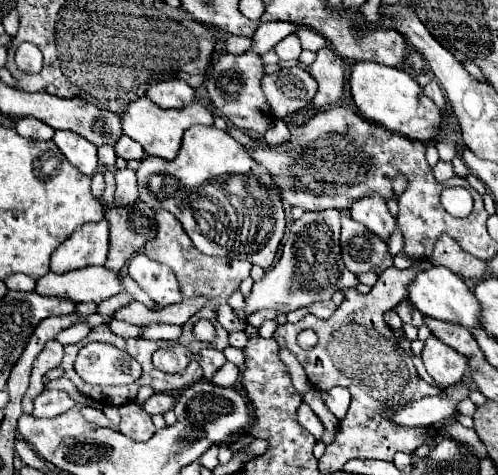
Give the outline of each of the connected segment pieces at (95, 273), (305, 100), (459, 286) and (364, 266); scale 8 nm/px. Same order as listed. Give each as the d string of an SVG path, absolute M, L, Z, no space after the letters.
M88 266L66 274L48 272L36 280L36 292L42 296L60 296L74 302L102 302L122 292L122 280L118 272L104 266Z
M302 66L282 68L280 72L266 74L262 80L262 90L276 118L284 118L306 108L314 98L316 88L316 80Z
M432 266L432 268L426 268L426 270L418 272L416 278L408 286L408 300L424 316L432 316L432 318L438 318L438 320L444 320L444 322L454 322L454 324L460 324L468 330L482 326L478 322L478 314L480 314L478 300L468 290L464 280L460 276L456 276L454 272L450 272L448 268Z
M342 214L342 258L350 272L384 272L392 266L392 256L388 244L374 236L366 226L352 220L348 214Z

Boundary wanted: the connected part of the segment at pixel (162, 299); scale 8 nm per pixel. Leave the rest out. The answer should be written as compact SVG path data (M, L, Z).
M138 252L130 264L128 264L128 274L138 282L138 286L160 306L172 306L182 300L178 280L174 272L160 262L150 260L142 252Z

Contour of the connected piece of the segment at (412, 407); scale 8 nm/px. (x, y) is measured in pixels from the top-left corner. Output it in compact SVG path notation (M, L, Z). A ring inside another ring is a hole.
M460 382L442 390L440 396L422 398L408 404L404 410L394 412L392 420L400 426L434 426L452 416L456 416L456 406L460 400L468 398L470 386Z

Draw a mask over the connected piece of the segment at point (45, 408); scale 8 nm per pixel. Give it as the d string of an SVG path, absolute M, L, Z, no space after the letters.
M44 390L44 392L34 400L32 416L34 416L34 418L58 416L58 414L64 414L66 410L70 410L74 404L76 404L76 402L74 402L72 398L68 398L66 392Z

